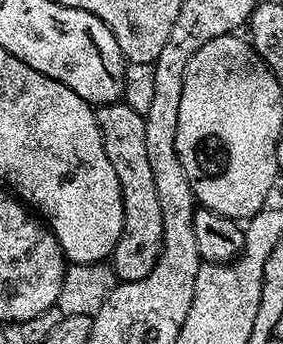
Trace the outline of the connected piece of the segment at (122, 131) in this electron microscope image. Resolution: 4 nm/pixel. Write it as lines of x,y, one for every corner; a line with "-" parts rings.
124,102
102,104
96,109
97,125
103,138
103,150
107,150
107,159
115,170
115,178
119,178
121,197
123,198
123,230
119,234
119,242
113,247
111,265
118,281
134,284
136,280
147,278
155,266
161,253
163,242
163,214
159,214
159,197
155,194
155,177
151,174
151,165
147,159
147,141
143,126
145,118
131,110

